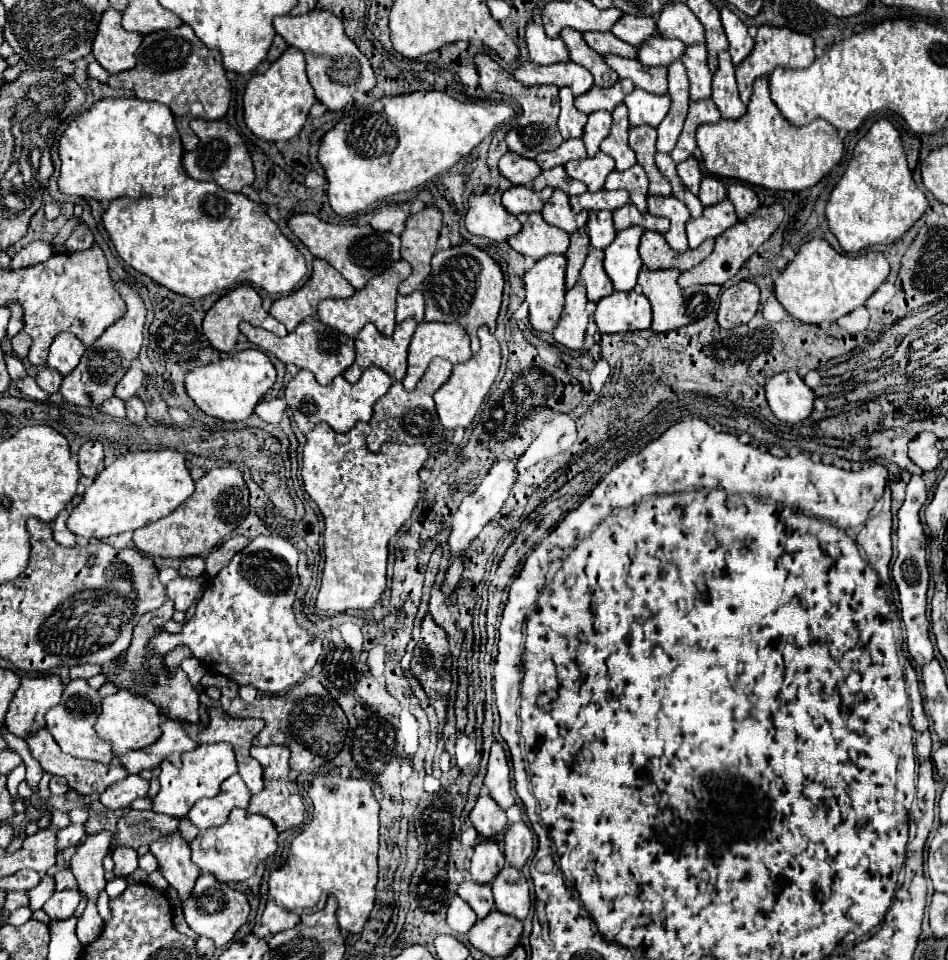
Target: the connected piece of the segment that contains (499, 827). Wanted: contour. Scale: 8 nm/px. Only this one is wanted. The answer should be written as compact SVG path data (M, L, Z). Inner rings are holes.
M481 791L473 811L469 813L469 819L481 835L481 839L493 839L495 835L501 835L507 829L505 811L497 807L497 803L487 791Z

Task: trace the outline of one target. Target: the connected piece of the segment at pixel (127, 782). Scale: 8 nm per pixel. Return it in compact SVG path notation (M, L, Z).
M131 775L107 787L101 795L101 803L107 809L127 809L135 799L147 797L147 793L149 793L149 781L141 779L139 775Z

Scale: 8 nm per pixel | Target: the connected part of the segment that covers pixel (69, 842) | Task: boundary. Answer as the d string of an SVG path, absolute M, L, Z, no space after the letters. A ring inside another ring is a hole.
M69 825L65 829L57 831L57 851L75 847L79 843L79 839L83 837L83 825Z

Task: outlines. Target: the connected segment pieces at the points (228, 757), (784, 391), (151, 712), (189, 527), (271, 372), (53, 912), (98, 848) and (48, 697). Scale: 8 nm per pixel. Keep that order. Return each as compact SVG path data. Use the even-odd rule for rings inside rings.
M213 743L213 745L199 745L195 751L181 755L181 765L171 765L171 761L163 761L161 765L161 791L153 797L153 811L165 813L171 817L185 817L189 809L203 797L215 797L221 789L221 783L237 773L233 745L227 743Z
M783 371L771 377L765 385L765 393L773 415L781 421L801 423L813 411L815 393L795 371Z
M121 689L115 695L109 695L101 701L101 713L99 713L95 729L99 737L113 743L115 753L129 753L131 749L143 749L155 743L161 735L159 723L161 723L159 709L151 701L147 701L147 697L133 695L131 691Z
M233 467L211 469L197 483L195 493L179 505L169 517L135 531L135 547L145 555L159 557L197 557L217 547L229 533L233 533L249 515L249 489L243 473Z
M249 349L221 359L219 363L209 363L197 367L185 377L187 395L197 403L201 411L221 421L245 421L255 413L257 403L273 387L277 371L263 351Z
M67 889L67 891L57 891L45 905L43 911L51 919L71 919L75 915L77 905L81 903L81 895L77 889Z
M101 831L89 835L83 845L79 845L77 853L71 857L71 871L79 883L79 889L89 897L91 905L95 905L99 893L105 889L103 877L103 859L111 851L111 831Z
M59 675L25 677L9 705L5 725L17 737L45 729L45 713L59 703L61 693L63 683Z

